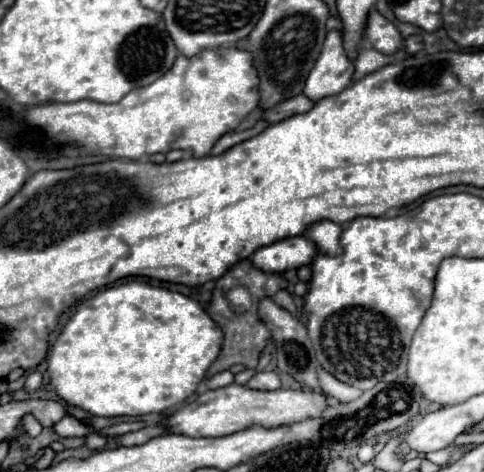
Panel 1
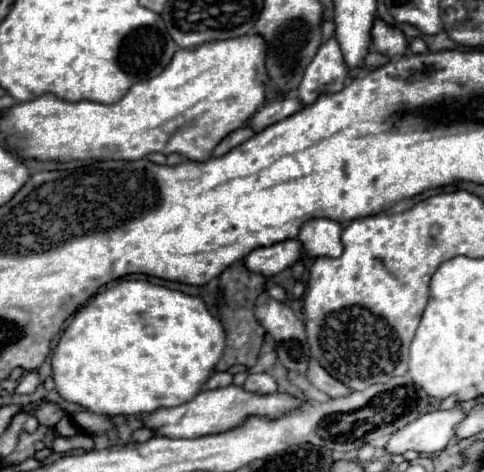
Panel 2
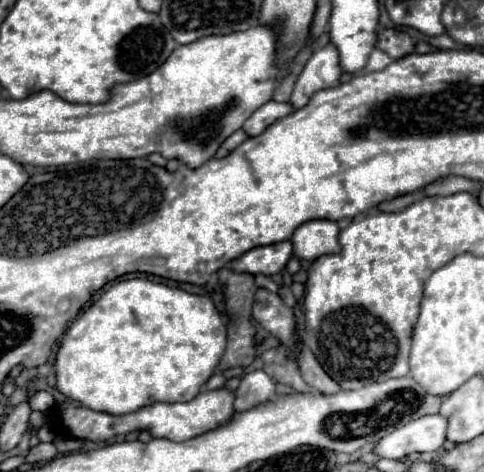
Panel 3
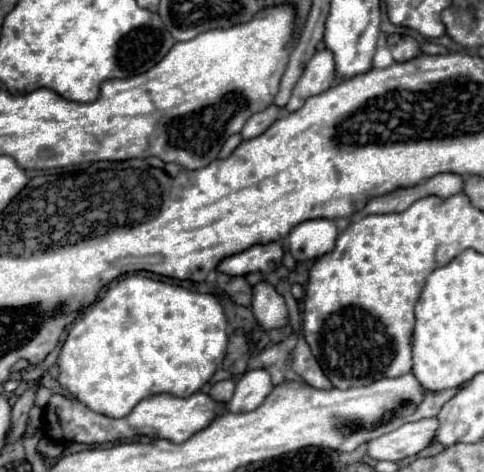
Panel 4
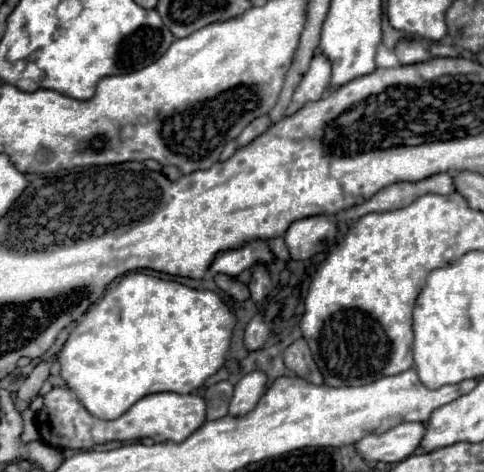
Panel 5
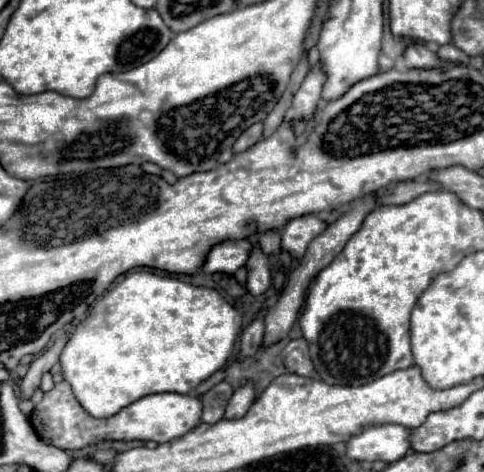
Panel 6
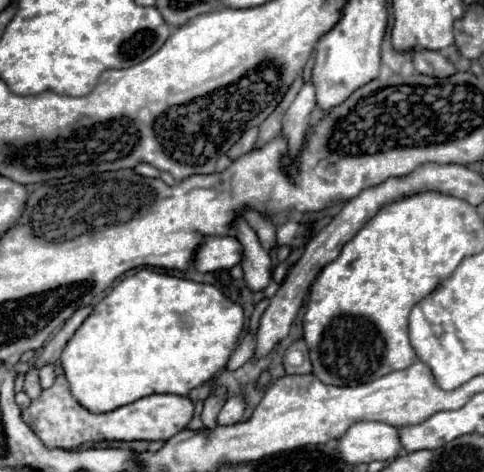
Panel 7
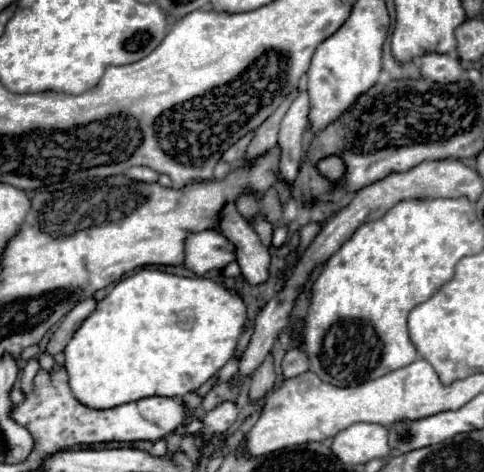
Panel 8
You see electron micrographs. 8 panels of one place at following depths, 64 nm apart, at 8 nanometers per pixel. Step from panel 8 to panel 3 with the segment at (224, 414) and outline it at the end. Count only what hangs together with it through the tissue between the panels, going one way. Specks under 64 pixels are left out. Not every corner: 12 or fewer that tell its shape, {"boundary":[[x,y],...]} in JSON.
{"boundary":[[264,370],[242,376],[234,410],[270,400],[276,384]]}

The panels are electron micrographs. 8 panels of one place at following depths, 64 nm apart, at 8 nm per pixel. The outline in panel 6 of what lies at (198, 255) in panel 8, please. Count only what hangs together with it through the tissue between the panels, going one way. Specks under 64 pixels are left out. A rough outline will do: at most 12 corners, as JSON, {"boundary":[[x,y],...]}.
{"boundary":[[224,240],[210,248],[202,264],[208,274],[234,274],[252,246]]}

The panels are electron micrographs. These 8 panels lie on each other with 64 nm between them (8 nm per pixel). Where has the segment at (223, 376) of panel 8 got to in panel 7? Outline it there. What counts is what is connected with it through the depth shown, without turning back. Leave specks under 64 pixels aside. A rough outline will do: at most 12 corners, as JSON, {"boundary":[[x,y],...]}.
{"boundary":[[246,334],[230,356],[226,370],[234,372],[252,358],[254,334]]}

